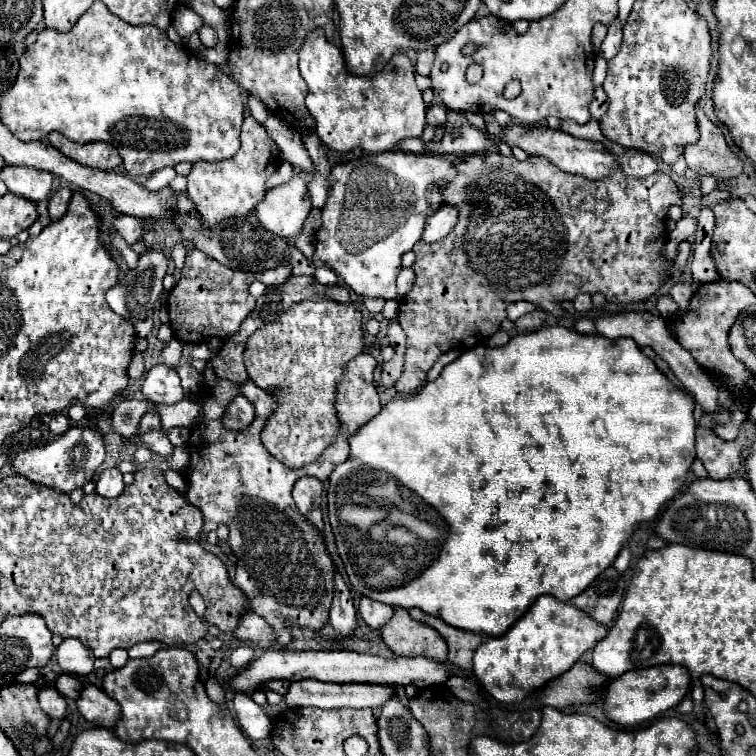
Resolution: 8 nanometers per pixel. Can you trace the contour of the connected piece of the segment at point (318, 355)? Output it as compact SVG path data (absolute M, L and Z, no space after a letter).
M322 296L292 304L278 320L262 326L248 338L244 348L244 364L248 376L262 390L278 398L278 408L262 430L262 444L288 468L302 468L312 464L324 452L324 448L334 442L340 426L334 412L336 382L342 378L344 366L362 354L362 338L362 314L352 304L344 306Z

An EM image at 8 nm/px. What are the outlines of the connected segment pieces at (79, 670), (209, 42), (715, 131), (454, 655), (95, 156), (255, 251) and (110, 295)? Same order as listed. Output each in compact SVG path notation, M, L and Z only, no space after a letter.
M74 638L64 640L56 648L56 658L66 674L76 674L76 676L90 674L94 670L94 660L96 660L92 650L88 650L84 644L80 644L80 640Z
M204 26L204 28L198 32L198 36L200 36L200 40L202 40L202 44L204 44L206 48L216 46L216 42L218 42L218 38L216 38L216 30L210 28L210 26Z
M698 106L696 110L700 140L684 148L688 168L698 176L714 176L718 180L736 178L742 174L742 160L730 150L720 126L716 126Z
M410 610L410 616L416 618L416 620L420 620L420 622L424 622L430 628L434 628L444 638L444 642L448 644L448 662L452 666L456 666L456 668L472 674L472 654L482 644L482 636L480 634L456 630L456 628L440 622L440 618L426 616L420 610Z
M60 132L48 134L48 142L52 146L56 146L68 158L72 158L72 160L84 164L84 166L90 166L90 168L112 170L112 168L118 168L122 164L122 158L120 158L118 150L110 142L78 144L78 142L72 142L72 140L64 138L64 134L60 134Z
M174 192L174 200L176 200L176 220L174 222L176 222L176 228L180 230L182 238L188 244L192 244L192 248L202 250L204 254L212 256L214 260L222 262L224 266L230 266L232 270L260 272L260 270L268 270L268 268L276 266L276 262L280 262L284 256L288 256L294 276L314 276L316 268L314 268L312 260L304 258L296 246L288 244L288 240L272 238L272 234L266 234L266 230L260 230L260 226L256 226L256 216L252 212L248 212L246 216L222 220L220 224L208 228L204 224L198 224L198 210L186 192Z
M148 250L140 256L136 268L130 268L128 274L124 276L122 284L112 286L106 292L106 300L110 304L110 308L122 316L124 320L128 320L134 328L138 336L148 336L148 332L152 330L152 314L154 314L154 306L158 302L158 296L164 292L162 288L162 278L166 274L166 254L164 252L156 252L156 250Z

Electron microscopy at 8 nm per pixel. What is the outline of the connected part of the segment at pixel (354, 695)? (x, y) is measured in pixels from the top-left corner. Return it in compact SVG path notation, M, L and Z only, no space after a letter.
M314 678L296 680L290 684L286 704L290 708L376 708L396 696L396 688L388 684L334 684Z

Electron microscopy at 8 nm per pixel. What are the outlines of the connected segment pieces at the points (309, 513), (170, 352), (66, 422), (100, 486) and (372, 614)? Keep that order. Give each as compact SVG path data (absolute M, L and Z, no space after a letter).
M306 476L306 478L300 478L296 484L294 484L294 490L292 490L292 496L294 496L294 502L298 506L298 510L302 512L302 516L316 526L318 532L324 530L324 522L322 522L322 510L320 510L320 502L322 502L322 482L318 478L312 478L312 476Z
M172 338L168 342L168 346L162 350L162 360L164 360L166 366L172 368L180 360L180 356L182 356L182 344L176 338Z
M56 414L48 424L52 434L64 434L70 428L70 418L66 414Z
M108 468L100 474L100 478L96 482L96 492L100 496L118 498L122 490L124 490L124 482L122 482L122 472L118 468Z
M366 596L360 598L360 606L358 606L364 622L374 628L374 630L380 630L394 614L394 608L388 606L388 604L382 604L382 602L376 602L376 600L370 600Z

